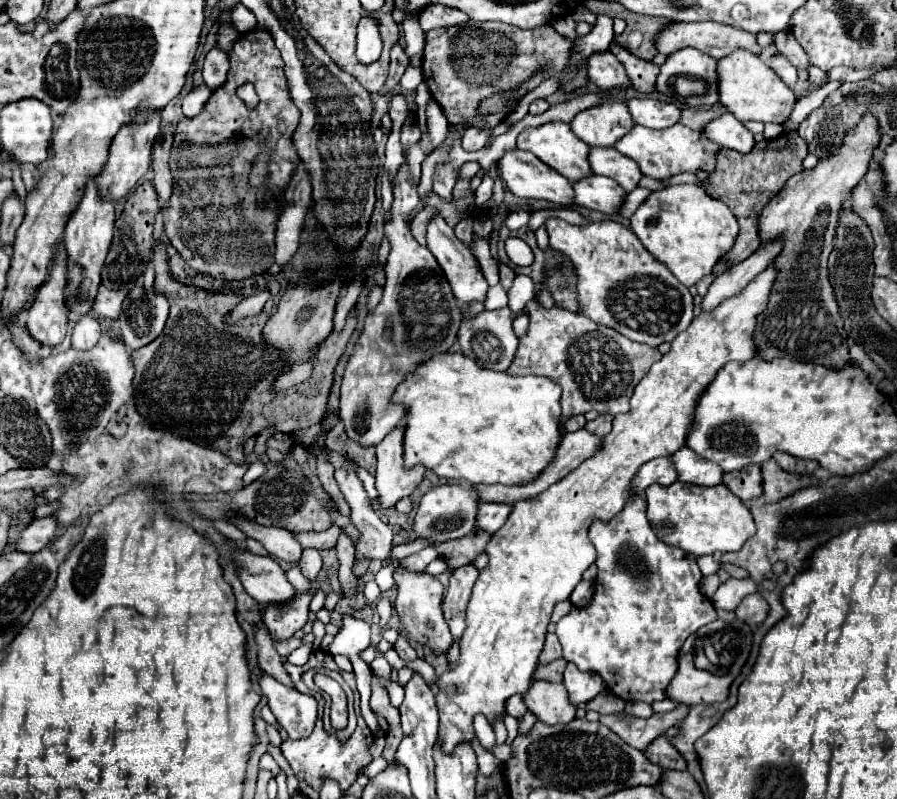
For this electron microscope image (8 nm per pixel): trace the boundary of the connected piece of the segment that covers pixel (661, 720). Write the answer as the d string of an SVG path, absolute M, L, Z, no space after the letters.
M677 705L669 713L655 713L649 719L639 719L639 717L627 717L625 721L619 721L615 715L603 715L599 721L607 725L611 731L615 731L627 745L645 751L645 747L659 737L665 729L677 725L683 721L687 715L689 707Z

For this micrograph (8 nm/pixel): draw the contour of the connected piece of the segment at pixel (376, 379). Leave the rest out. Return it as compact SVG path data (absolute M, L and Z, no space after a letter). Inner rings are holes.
M407 161L397 171L397 181L393 183L393 205L391 217L385 219L385 237L391 245L385 263L385 291L377 309L365 317L365 327L357 339L355 351L347 363L343 383L341 383L341 403L339 419L345 425L349 439L357 441L361 447L375 447L383 441L403 419L403 405L393 405L393 389L409 375L421 361L431 359L437 353L449 351L459 329L459 307L453 297L437 259L427 247L421 247L407 225L407 215L419 205L421 197L417 185L411 181ZM387 317L393 319L393 339L383 337Z

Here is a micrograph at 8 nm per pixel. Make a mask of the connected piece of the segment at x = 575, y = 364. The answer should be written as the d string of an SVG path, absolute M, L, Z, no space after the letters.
M537 301L525 305L531 319L527 335L521 339L509 375L545 375L561 385L563 417L583 415L591 409L599 413L627 413L635 385L647 375L661 353L649 345L635 343L611 327L597 325L585 315L561 307L543 309Z

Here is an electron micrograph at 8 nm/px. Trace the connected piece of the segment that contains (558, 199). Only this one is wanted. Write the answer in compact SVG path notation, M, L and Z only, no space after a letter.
M523 149L505 151L505 155L497 163L499 177L505 183L507 191L521 199L543 199L553 205L573 205L573 189L565 177L561 177L555 169L547 167L543 161L533 157L533 153Z

